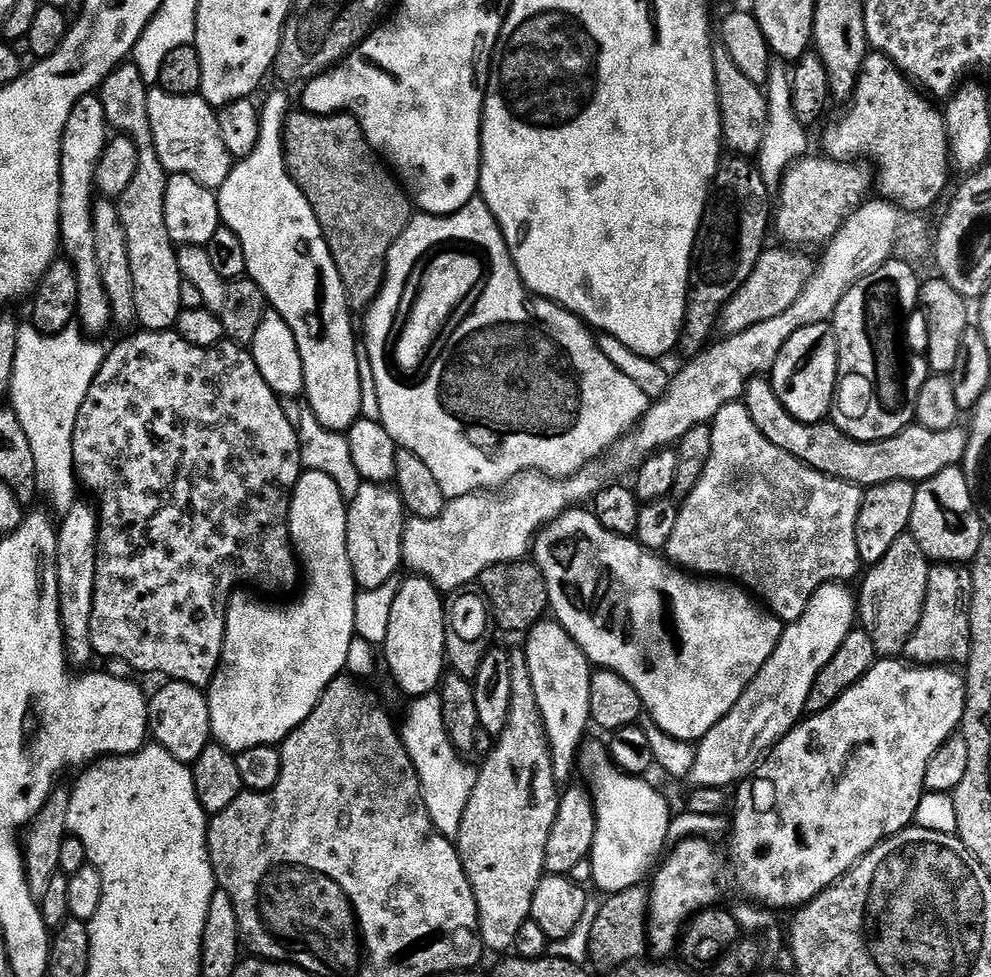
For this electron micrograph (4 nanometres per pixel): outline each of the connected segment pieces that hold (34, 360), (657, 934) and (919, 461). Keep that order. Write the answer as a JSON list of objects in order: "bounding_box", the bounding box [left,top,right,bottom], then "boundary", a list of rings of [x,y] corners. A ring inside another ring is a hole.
[{"bounding_box":[8,322,106,518],"boundary":[[[31,322],[25,323],[18,334],[8,393],[9,399],[12,398],[10,408],[16,412],[18,422],[30,440],[39,483],[52,499],[51,511],[60,518],[78,503],[74,426],[78,422],[78,410],[82,410],[82,402],[86,402],[86,394],[100,373],[106,355],[106,348],[87,338],[92,339],[76,326],[51,335],[37,330]]]},{"bounding_box":[648,838,732,958],"boundary":[[[684,838],[681,844],[663,857],[662,863],[655,869],[656,881],[650,884],[648,899],[648,947],[656,958],[668,958],[672,951],[677,951],[682,940],[682,933],[689,920],[698,912],[713,907],[724,888],[724,883],[731,878],[732,872],[726,861],[722,860],[711,839]]]},{"bounding_box":[742,378,968,489],"boundary":[[[757,378],[749,384],[742,397],[742,403],[748,407],[752,421],[774,446],[786,450],[803,464],[808,464],[835,480],[844,480],[847,484],[870,489],[875,484],[890,484],[899,480],[919,482],[929,480],[942,470],[955,468],[963,461],[968,446],[968,434],[962,427],[925,428],[919,422],[913,422],[896,436],[874,442],[862,442],[850,438],[834,422],[807,424],[798,422],[782,406],[776,391],[772,389],[771,379]]]}]

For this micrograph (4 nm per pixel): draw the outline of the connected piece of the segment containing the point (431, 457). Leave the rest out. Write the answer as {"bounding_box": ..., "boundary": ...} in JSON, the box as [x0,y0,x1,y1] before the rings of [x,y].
{"bounding_box":[364,198,650,497],"boundary":[[[483,198],[472,199],[469,204],[462,206],[462,210],[449,216],[413,215],[404,233],[388,252],[387,261],[388,272],[384,276],[380,297],[367,309],[368,321],[364,324],[364,336],[368,339],[366,364],[372,367],[376,404],[380,407],[378,420],[397,446],[405,452],[418,454],[418,458],[430,466],[430,474],[438,478],[438,486],[442,486],[445,497],[499,490],[515,480],[521,472],[542,472],[557,478],[574,476],[577,472],[583,472],[589,464],[599,461],[617,440],[623,440],[645,419],[650,408],[648,395],[634,382],[630,382],[630,378],[626,378],[626,374],[622,374],[622,370],[618,370],[618,366],[614,366],[606,354],[602,354],[593,329],[562,305],[529,292],[512,261],[506,238]]]}

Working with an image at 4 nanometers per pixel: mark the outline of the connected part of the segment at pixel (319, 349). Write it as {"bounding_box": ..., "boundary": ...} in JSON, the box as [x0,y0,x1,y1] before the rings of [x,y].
{"bounding_box":[218,92,364,433],"boundary":[[[272,92],[260,108],[260,133],[254,154],[239,161],[233,167],[226,182],[218,189],[220,218],[223,227],[229,228],[241,239],[248,263],[247,275],[266,294],[269,305],[285,319],[301,352],[305,370],[303,395],[308,396],[307,407],[312,408],[318,422],[332,432],[347,433],[361,419],[360,407],[364,404],[364,384],[360,381],[362,356],[356,353],[356,336],[352,333],[353,313],[348,307],[348,295],[342,286],[338,266],[330,254],[330,246],[322,234],[322,226],[302,194],[292,181],[288,165],[284,162],[284,123],[290,115],[288,96],[284,92]]]}

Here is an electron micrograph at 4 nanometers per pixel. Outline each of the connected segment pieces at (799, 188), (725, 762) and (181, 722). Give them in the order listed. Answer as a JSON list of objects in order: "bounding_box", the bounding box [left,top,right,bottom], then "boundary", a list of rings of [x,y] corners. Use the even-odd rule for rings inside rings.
[{"bounding_box":[774,158,874,246],"boundary":[[[805,158],[797,160],[792,169],[785,174],[784,181],[778,189],[780,202],[774,208],[774,232],[781,236],[783,243],[788,246],[804,246],[800,244],[827,245],[840,233],[840,228],[852,217],[852,213],[859,211],[869,199],[874,188],[874,176],[871,171],[867,172],[860,164],[853,162],[836,161],[827,158],[812,160]]]},{"bounding_box":[690,583,858,789],"boundary":[[[839,583],[823,584],[812,596],[802,618],[791,621],[780,636],[774,654],[738,698],[738,702],[699,741],[690,775],[696,788],[727,789],[747,780],[756,765],[805,715],[810,690],[818,674],[838,654],[838,646],[854,631],[858,600]]]},{"bounding_box":[148,680,214,766],"boundary":[[[168,680],[156,693],[151,693],[148,701],[148,726],[155,743],[174,754],[178,762],[189,766],[195,764],[202,750],[206,750],[206,746],[214,740],[207,695],[185,680]]]}]

